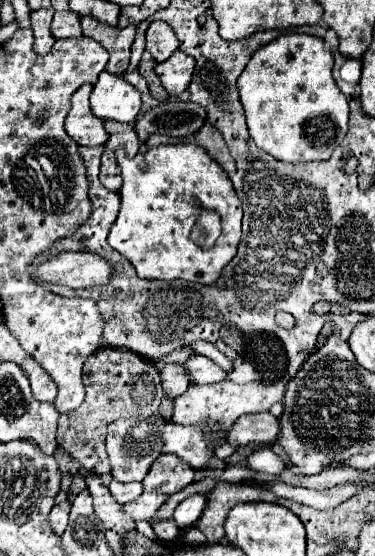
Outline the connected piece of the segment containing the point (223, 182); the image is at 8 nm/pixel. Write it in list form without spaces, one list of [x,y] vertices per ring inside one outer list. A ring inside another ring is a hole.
[[[196,144],[154,146],[154,148],[148,148],[146,152],[138,152],[134,158],[128,158],[126,150],[120,146],[116,150],[116,160],[122,168],[124,184],[120,188],[120,198],[122,198],[120,214],[108,234],[108,244],[132,262],[132,266],[136,268],[140,278],[146,278],[146,280],[148,278],[150,280],[182,278],[188,282],[214,284],[220,278],[220,272],[224,270],[224,266],[236,256],[236,248],[240,242],[242,202],[236,196],[226,172],[218,166],[218,162],[214,158],[210,158],[210,154],[204,148],[200,148]],[[201,206],[204,210],[216,210],[222,218],[222,238],[218,238],[214,242],[214,246],[208,250],[201,247],[202,240],[194,242],[189,238],[190,232],[202,212]]]

